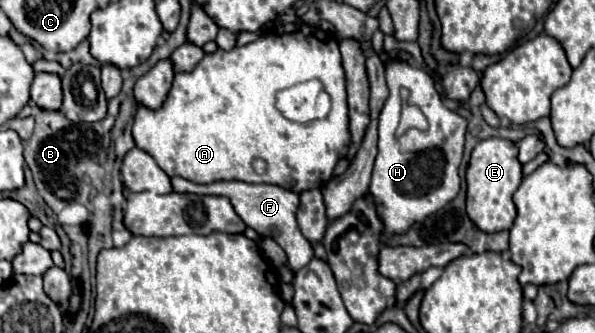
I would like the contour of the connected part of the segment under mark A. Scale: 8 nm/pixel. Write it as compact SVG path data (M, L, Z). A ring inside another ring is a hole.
M284 24L284 26L278 26L274 28L272 34L266 34L262 38L258 38L256 42L252 44L246 44L242 48L234 48L230 52L224 52L224 50L216 50L214 54L206 54L202 58L202 62L194 68L194 72L190 74L176 74L174 76L174 84L172 84L172 90L166 98L166 102L162 104L160 110L148 110L144 106L138 106L138 112L136 112L136 118L134 118L134 142L140 150L144 150L146 154L150 154L156 164L168 174L168 176L182 176L190 182L196 182L196 184L212 184L212 182L218 182L218 180L242 180L242 182L264 182L264 184L276 184L276 186L282 186L290 192L304 192L304 190L312 190L312 188L322 188L332 172L334 172L334 166L340 158L346 156L348 152L348 144L350 144L350 132L348 132L348 104L346 104L346 78L344 78L344 68L342 68L342 56L340 56L340 48L338 48L338 42L332 34L326 34L324 30L316 28L316 26L310 26L310 24ZM308 80L318 80L322 82L326 94L330 96L330 112L322 118L322 120L312 120L310 126L308 124L298 124L298 122L292 122L288 118L284 118L278 108L276 108L276 94L284 88L290 88L294 84L300 84L300 82L308 82ZM254 158L262 158L268 162L268 168L264 174L256 174L252 172L252 160Z

